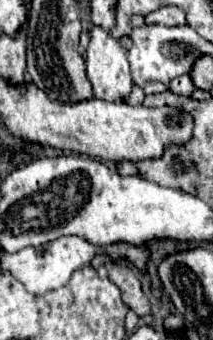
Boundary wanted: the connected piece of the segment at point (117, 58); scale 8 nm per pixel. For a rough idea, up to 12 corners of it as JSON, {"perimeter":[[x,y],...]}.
{"perimeter":[[103,27],[89,29],[85,65],[97,99],[131,93],[127,51]]}

